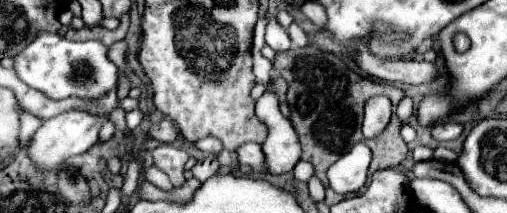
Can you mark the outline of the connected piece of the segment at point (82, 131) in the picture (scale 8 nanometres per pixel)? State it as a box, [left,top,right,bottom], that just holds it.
[28,109,104,169]

